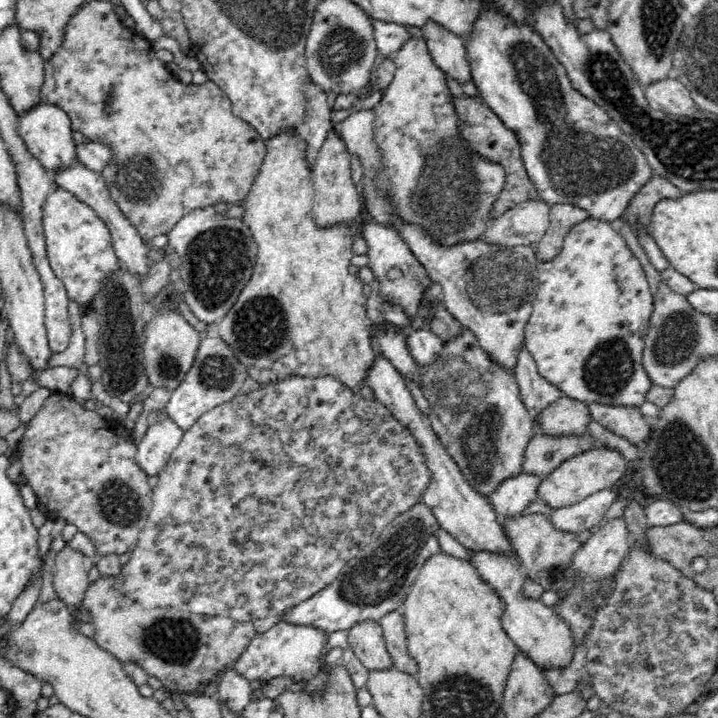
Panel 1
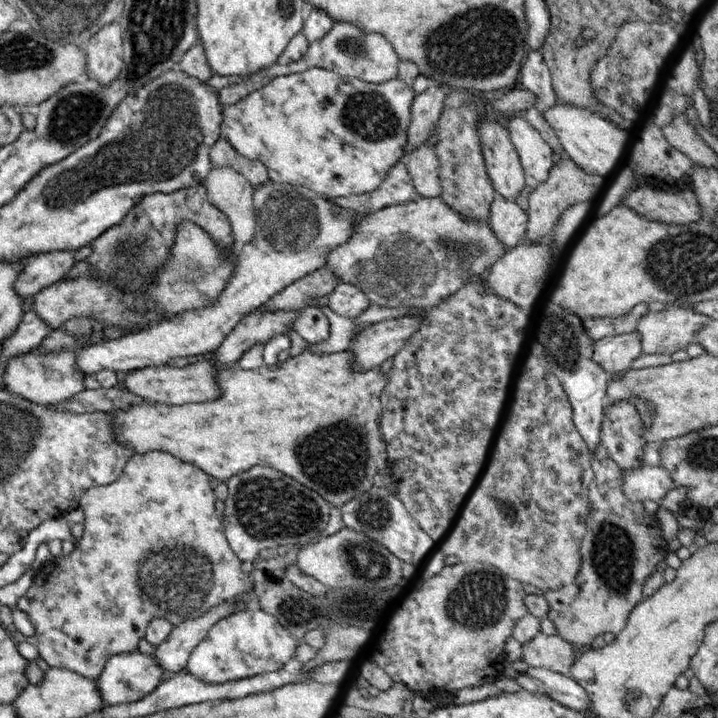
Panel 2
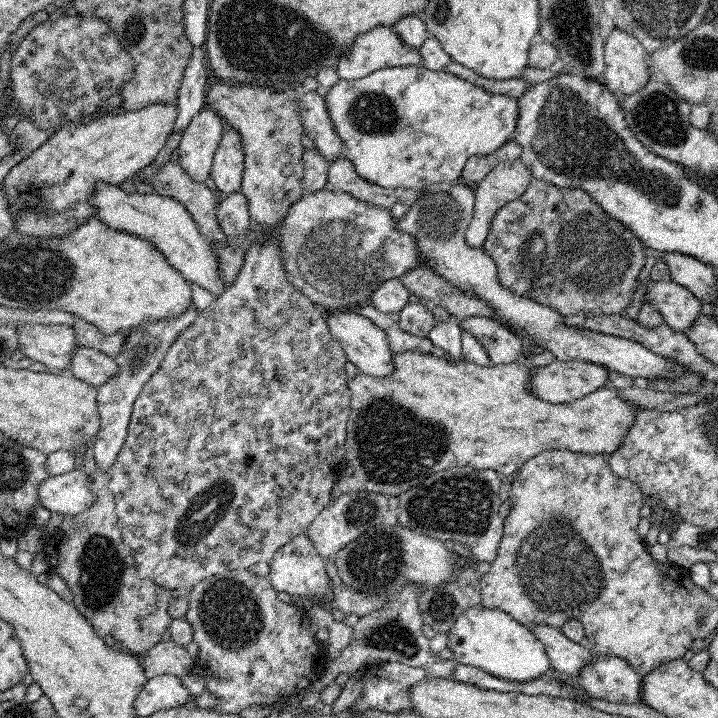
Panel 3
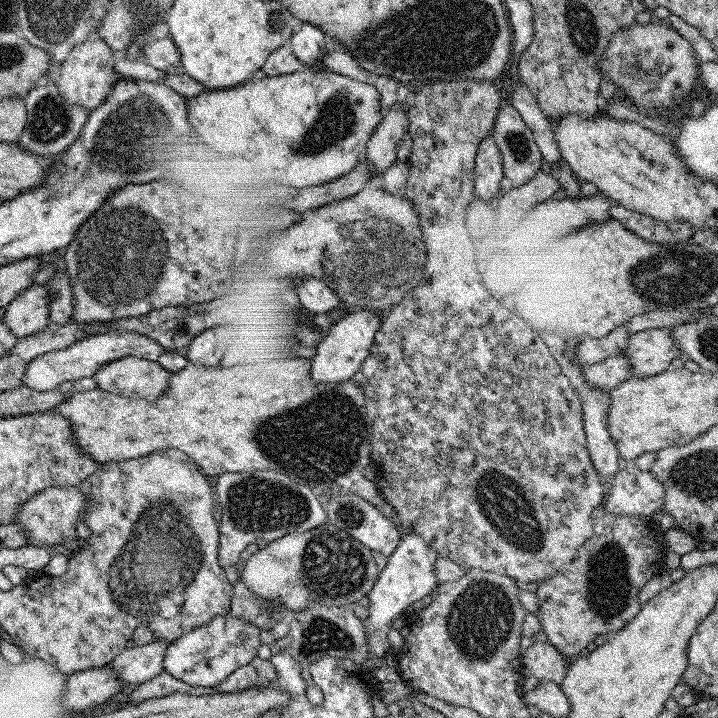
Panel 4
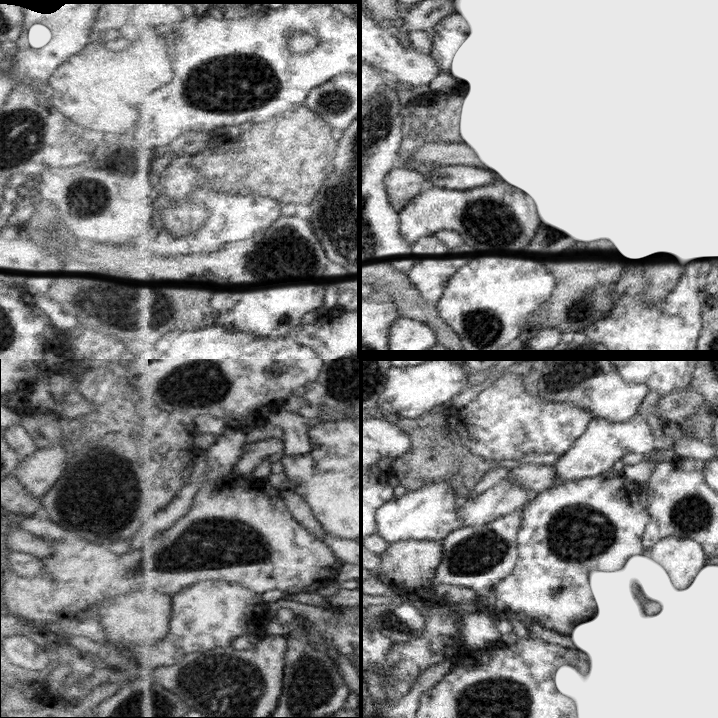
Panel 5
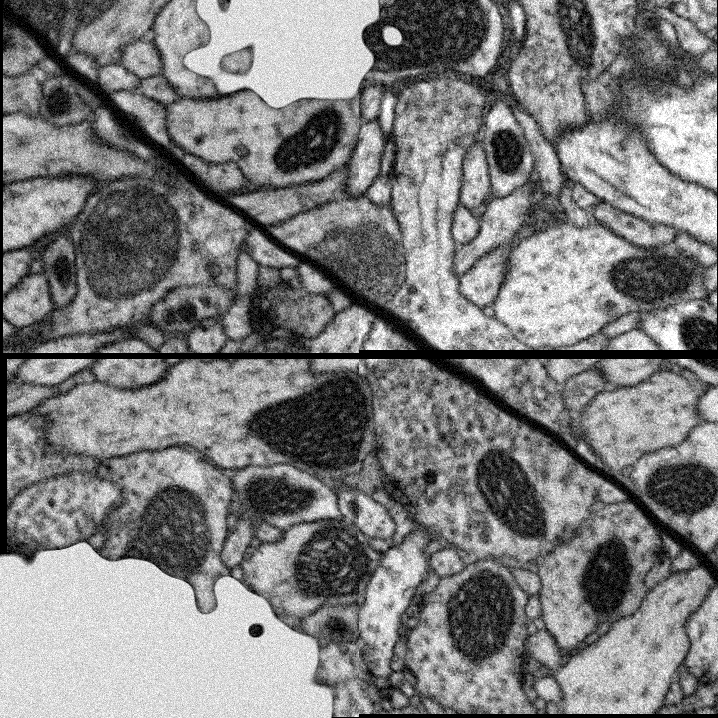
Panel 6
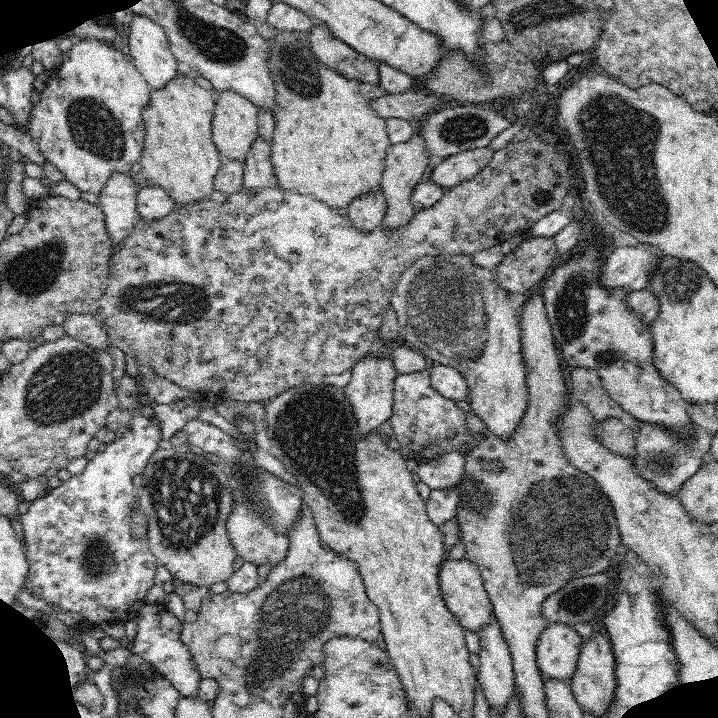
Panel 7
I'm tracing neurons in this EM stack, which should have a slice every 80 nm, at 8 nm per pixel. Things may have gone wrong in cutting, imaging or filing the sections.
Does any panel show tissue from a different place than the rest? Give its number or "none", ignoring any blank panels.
5

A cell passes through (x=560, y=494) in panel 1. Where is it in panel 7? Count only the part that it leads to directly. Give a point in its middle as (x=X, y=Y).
(x=458, y=168)

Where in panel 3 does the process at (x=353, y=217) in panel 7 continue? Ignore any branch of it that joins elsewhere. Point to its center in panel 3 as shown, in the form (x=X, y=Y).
(x=163, y=222)

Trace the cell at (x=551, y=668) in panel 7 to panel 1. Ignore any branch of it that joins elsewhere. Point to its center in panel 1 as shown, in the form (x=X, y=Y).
(x=432, y=178)

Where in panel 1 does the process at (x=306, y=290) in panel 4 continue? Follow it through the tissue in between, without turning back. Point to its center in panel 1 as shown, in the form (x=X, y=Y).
(x=424, y=345)

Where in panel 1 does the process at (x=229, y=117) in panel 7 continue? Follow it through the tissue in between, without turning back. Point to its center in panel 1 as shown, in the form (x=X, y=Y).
(x=397, y=697)

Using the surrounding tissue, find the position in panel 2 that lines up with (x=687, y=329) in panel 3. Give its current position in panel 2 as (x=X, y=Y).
(x=35, y=332)

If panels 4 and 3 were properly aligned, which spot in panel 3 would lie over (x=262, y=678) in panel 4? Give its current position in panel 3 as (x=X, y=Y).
(x=455, y=678)

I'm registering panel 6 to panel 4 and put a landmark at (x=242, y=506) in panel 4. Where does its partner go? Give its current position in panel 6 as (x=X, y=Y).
(x=254, y=498)

